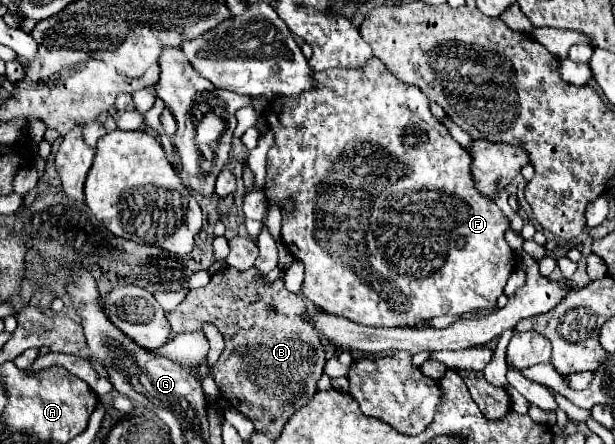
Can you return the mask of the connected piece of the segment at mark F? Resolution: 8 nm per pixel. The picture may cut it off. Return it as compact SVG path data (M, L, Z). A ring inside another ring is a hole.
M371 59L365 69L333 69L321 71L313 77L317 81L313 91L271 99L275 103L267 105L265 109L267 125L275 133L275 143L267 153L265 195L273 197L279 207L287 197L295 199L295 215L285 219L281 237L293 257L305 265L301 293L321 311L345 315L349 321L357 321L369 327L419 327L429 319L447 313L463 315L479 309L495 309L497 297L503 293L509 275L517 267L517 255L505 243L505 229L509 227L509 219L489 197L479 195L471 175L471 155L449 135L445 125L433 117L429 101L421 89L393 79L393 75L379 59Z

